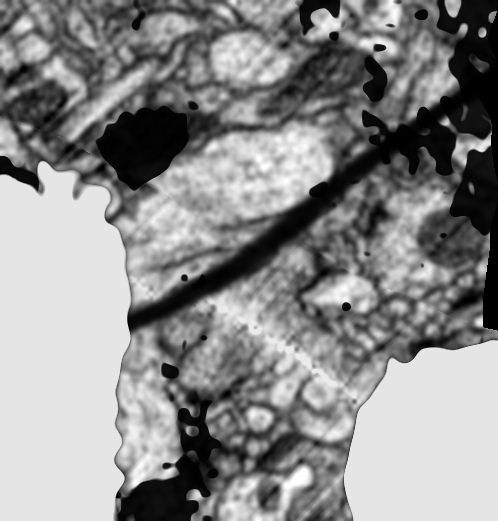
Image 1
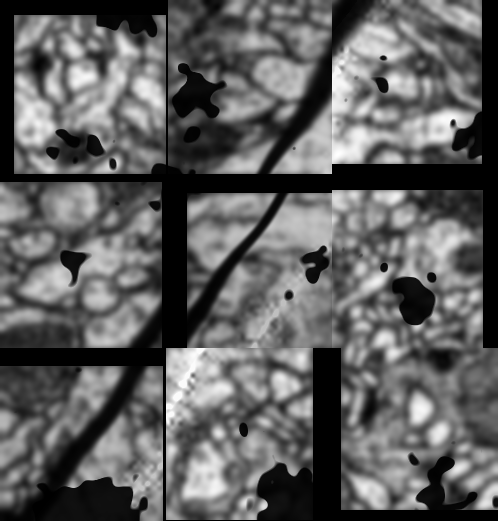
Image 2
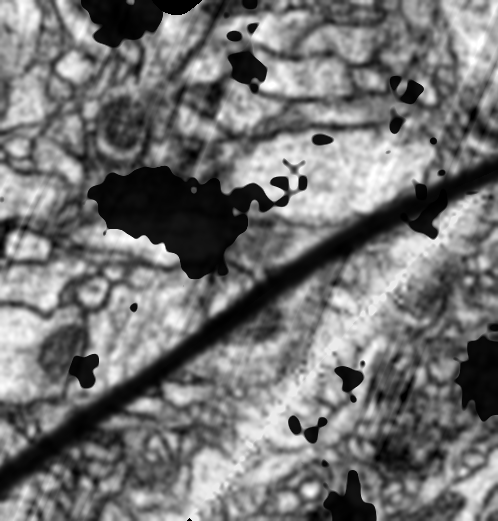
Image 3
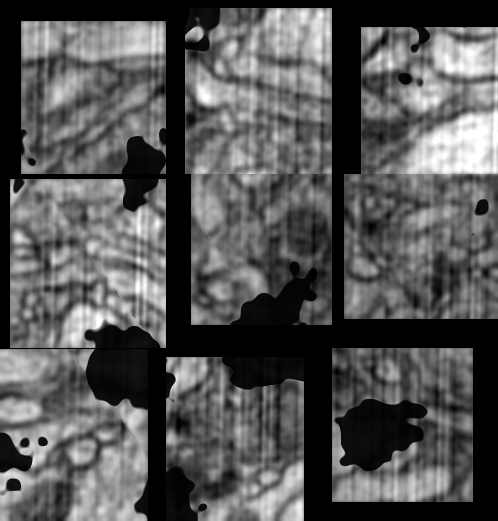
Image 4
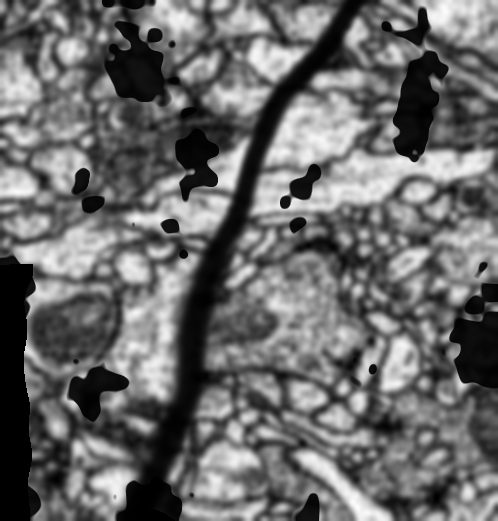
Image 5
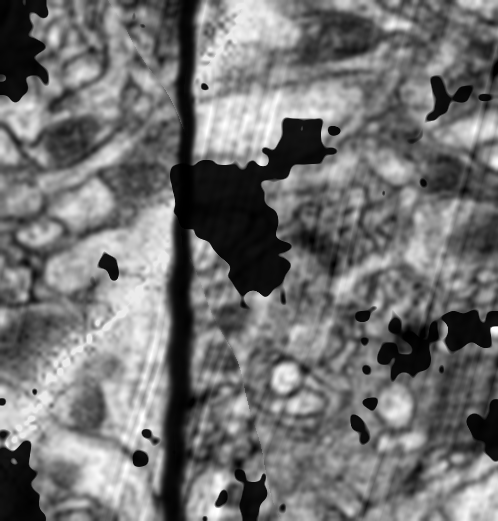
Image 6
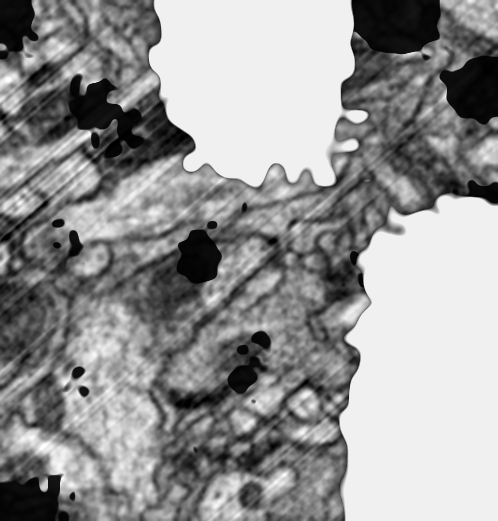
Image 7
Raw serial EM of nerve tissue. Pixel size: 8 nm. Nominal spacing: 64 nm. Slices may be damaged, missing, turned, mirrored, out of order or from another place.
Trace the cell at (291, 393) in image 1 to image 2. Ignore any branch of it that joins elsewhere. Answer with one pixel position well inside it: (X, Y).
(207, 398)

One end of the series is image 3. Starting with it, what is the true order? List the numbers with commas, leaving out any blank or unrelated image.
3, 4, 5, 2, 6, 7, 1

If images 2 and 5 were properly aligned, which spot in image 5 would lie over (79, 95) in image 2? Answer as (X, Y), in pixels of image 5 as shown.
(64, 72)

